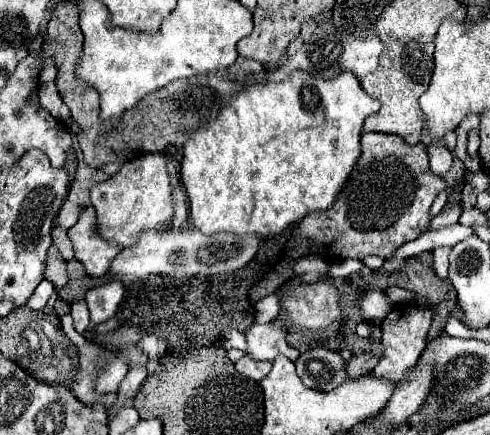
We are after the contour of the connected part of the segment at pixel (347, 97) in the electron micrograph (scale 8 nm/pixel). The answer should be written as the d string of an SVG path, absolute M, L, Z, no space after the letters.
M297 70L283 82L261 82L239 90L217 114L215 122L199 126L183 144L179 174L189 196L191 222L207 236L217 232L275 236L287 226L301 222L305 214L331 208L359 158L361 126L379 108L379 100L361 90L359 80L351 72L323 80Z

